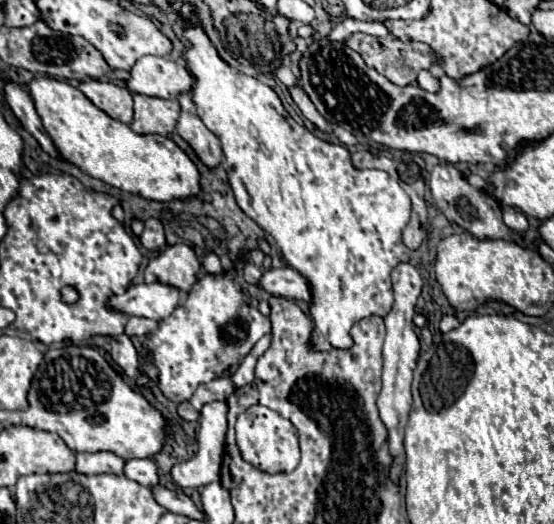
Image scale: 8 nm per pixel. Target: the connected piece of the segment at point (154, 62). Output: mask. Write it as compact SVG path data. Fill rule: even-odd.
M141 57L129 71L129 79L125 87L131 93L161 97L161 99L177 99L179 93L189 91L193 85L191 73L165 57Z

